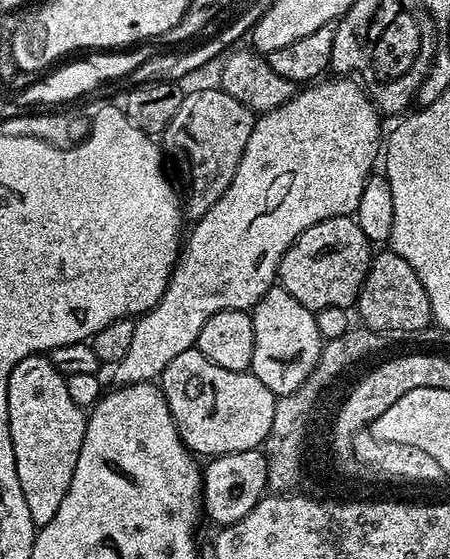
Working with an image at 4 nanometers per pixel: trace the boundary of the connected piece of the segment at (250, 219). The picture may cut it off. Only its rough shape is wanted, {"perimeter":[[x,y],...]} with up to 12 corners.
{"perimeter":[[347,76],[258,115],[113,366],[155,382],[354,215],[381,115]]}

